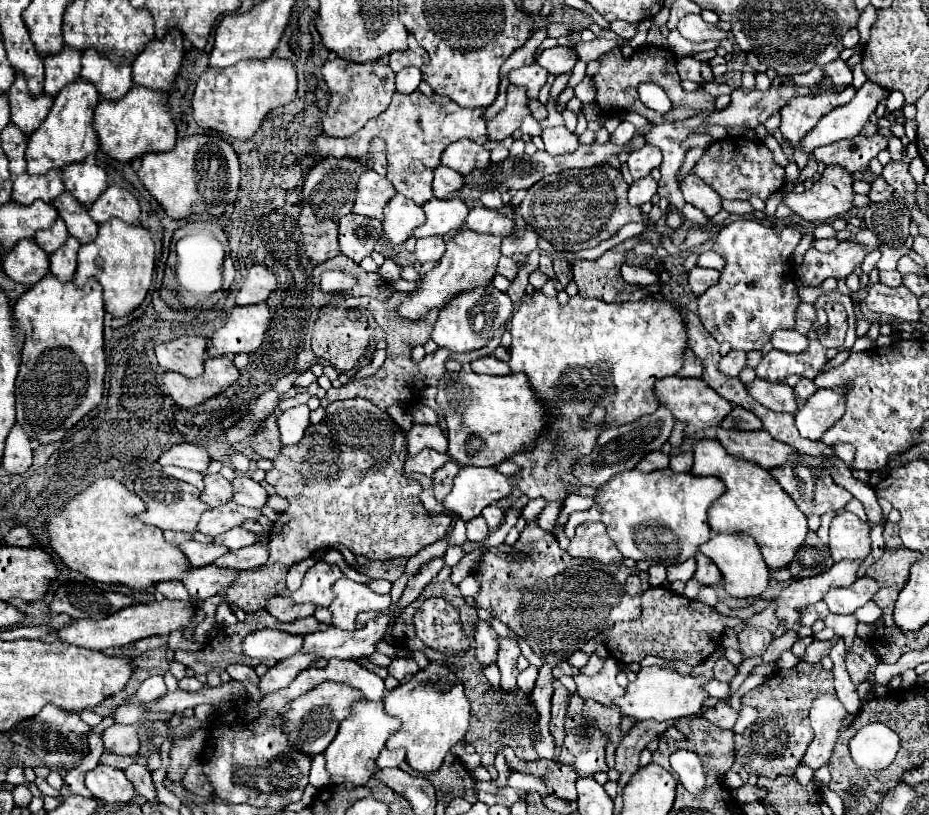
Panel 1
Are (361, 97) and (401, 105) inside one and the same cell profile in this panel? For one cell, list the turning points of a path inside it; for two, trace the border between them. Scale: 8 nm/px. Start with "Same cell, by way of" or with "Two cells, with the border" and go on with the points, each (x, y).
Two cells, with the border (350, 135), (362, 129), (370, 119), (376, 118), (380, 113), (383, 113), (388, 108), (388, 105), (390, 105), (392, 97), (397, 90)

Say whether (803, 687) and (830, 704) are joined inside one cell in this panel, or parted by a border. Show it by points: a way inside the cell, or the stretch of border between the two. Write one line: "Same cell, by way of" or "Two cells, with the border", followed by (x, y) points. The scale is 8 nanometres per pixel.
Two cells, with the border (802, 762), (810, 743), (813, 741), (813, 729), (809, 718), (809, 710), (812, 703), (816, 697), (834, 693)

